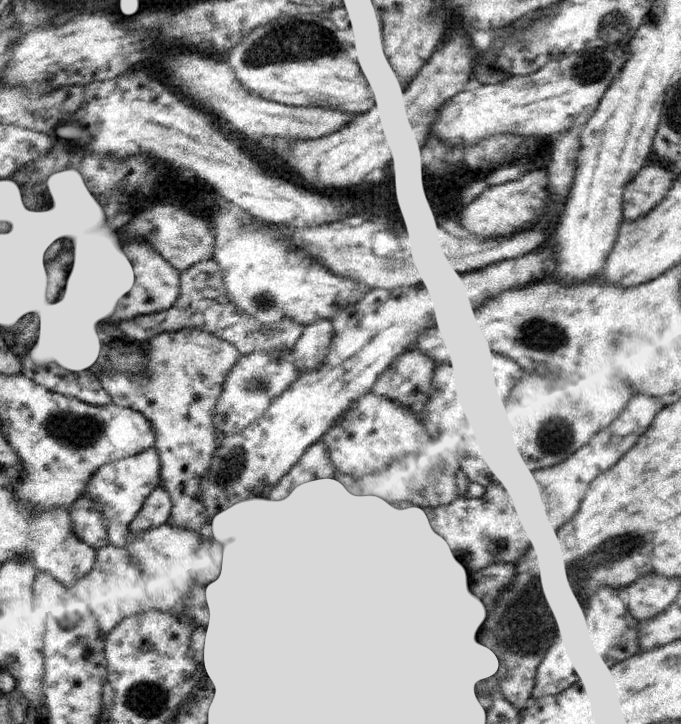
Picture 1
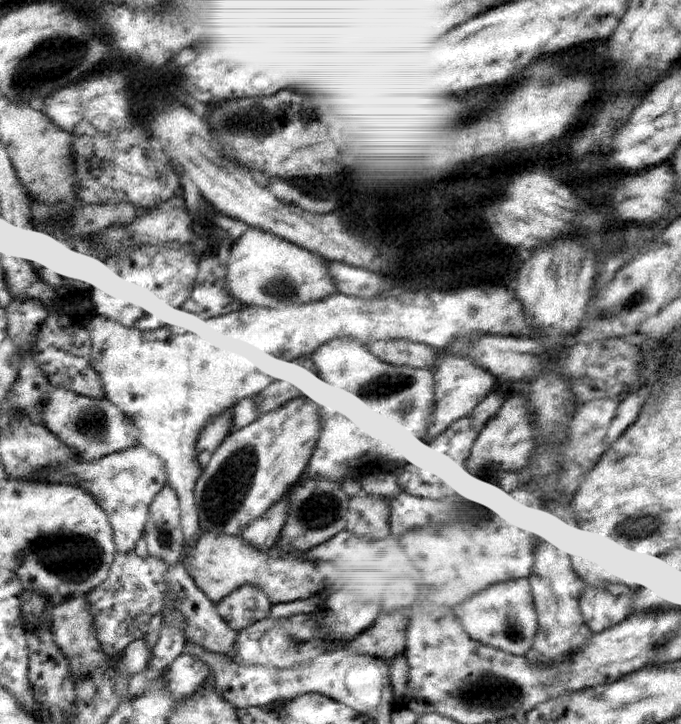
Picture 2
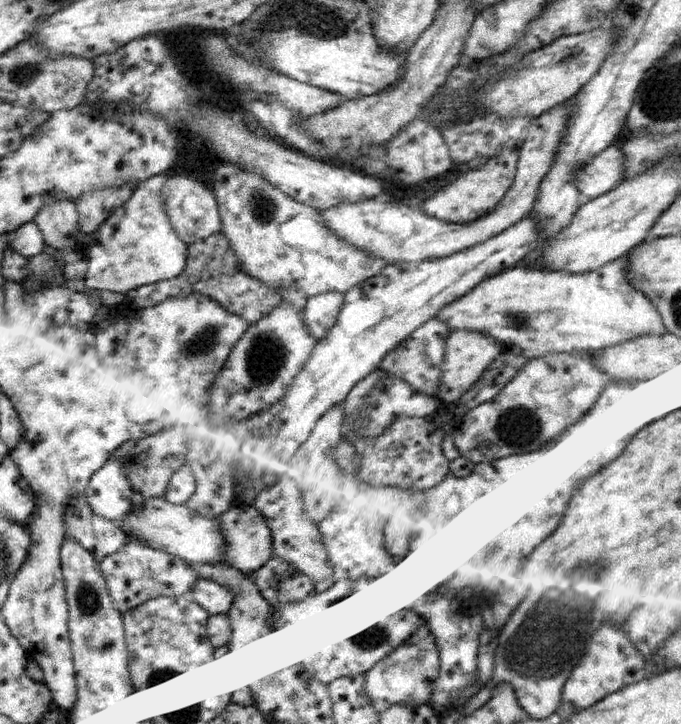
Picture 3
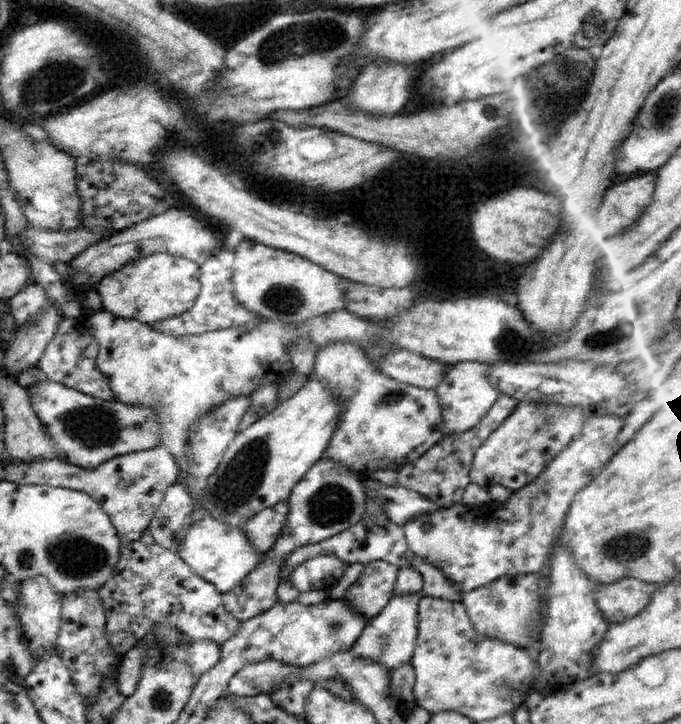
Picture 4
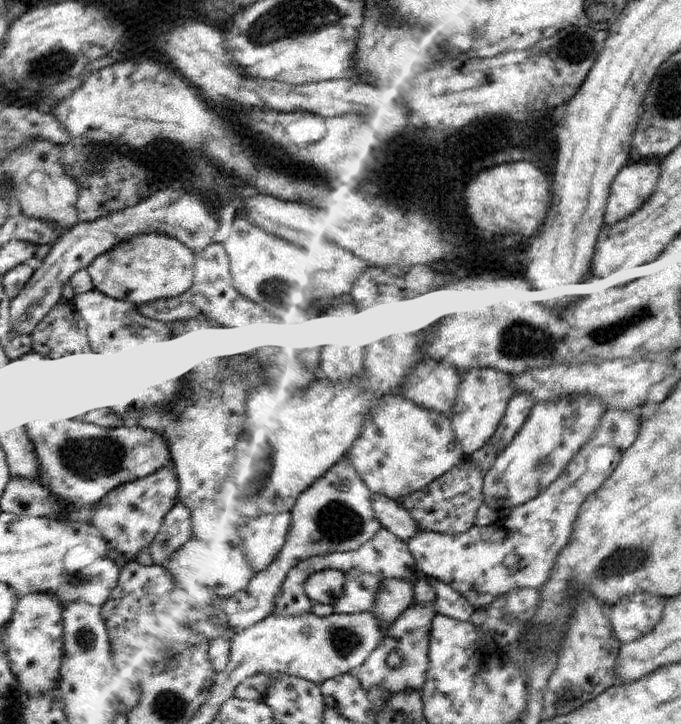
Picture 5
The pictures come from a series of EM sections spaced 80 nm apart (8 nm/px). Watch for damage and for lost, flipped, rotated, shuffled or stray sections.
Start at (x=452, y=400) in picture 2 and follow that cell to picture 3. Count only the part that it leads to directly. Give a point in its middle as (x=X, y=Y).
(x=469, y=354)

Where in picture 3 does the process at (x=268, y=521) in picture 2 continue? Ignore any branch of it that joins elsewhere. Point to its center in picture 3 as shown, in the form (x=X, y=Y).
(x=249, y=544)

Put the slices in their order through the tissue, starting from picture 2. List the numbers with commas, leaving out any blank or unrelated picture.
2, 4, 5, 1, 3

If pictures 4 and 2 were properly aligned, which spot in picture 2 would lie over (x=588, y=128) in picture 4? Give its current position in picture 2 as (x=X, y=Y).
(x=598, y=119)

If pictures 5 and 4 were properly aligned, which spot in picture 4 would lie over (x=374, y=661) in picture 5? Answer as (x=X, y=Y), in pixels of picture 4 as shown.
(x=366, y=644)

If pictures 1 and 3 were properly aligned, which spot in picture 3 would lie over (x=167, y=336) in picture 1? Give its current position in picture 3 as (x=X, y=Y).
(x=172, y=310)

